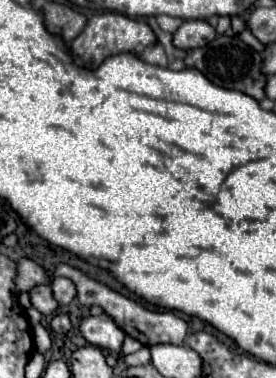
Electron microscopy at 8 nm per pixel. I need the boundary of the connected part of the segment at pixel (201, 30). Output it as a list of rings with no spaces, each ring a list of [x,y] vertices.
[[[186,20],[176,32],[172,44],[180,50],[202,48],[202,44],[210,44],[214,40],[216,30],[206,20]]]

